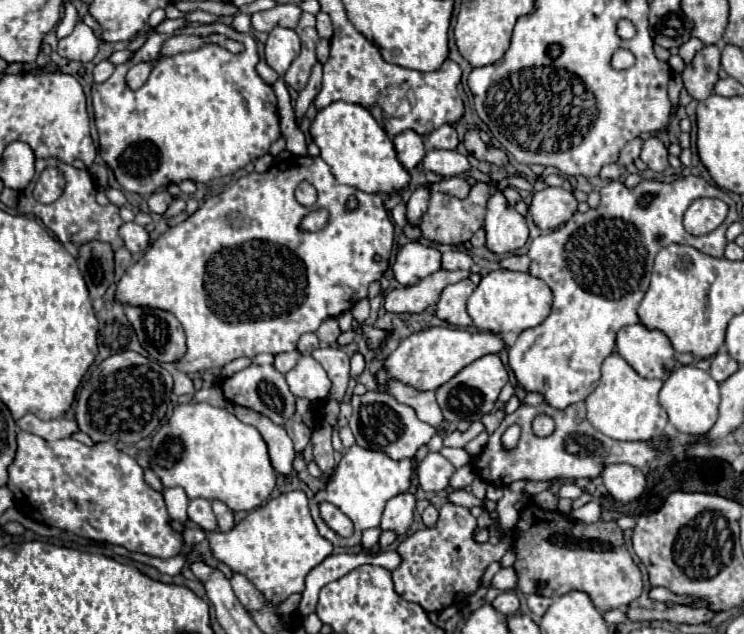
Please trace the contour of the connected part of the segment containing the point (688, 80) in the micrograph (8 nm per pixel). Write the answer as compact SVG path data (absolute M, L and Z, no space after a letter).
M706 45L690 65L682 71L684 89L698 101L708 99L718 81L720 69L720 49L716 45Z

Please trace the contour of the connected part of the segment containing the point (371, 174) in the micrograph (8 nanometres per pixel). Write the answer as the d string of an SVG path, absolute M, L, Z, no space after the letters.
M336 101L328 105L324 111L318 111L316 119L312 121L312 139L320 147L320 157L330 165L334 177L342 185L356 187L364 193L378 193L378 195L390 195L390 193L402 193L410 185L410 173L404 169L404 165L398 161L396 149L392 139L386 135L386 131L378 125L378 121L372 117L372 113L360 105Z

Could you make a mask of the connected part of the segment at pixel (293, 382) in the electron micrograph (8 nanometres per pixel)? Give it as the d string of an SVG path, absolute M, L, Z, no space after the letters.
M302 355L296 367L286 373L286 381L296 397L304 397L308 401L326 399L332 387L328 373L312 355Z

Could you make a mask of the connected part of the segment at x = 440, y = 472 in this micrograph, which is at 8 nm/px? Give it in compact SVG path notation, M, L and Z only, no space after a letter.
M428 453L418 467L420 487L424 491L440 493L450 485L450 477L454 475L454 471L454 465L446 457L442 457L440 453Z

